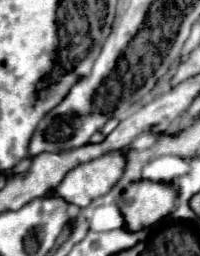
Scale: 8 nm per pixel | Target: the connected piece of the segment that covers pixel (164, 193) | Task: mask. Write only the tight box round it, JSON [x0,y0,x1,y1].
[118,181,176,231]

